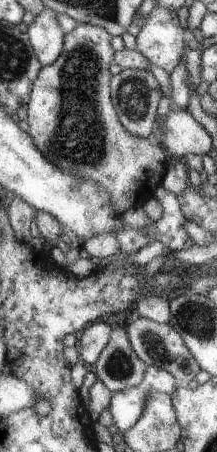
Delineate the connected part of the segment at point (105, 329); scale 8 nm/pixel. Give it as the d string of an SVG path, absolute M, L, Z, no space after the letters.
M93 322L78 335L76 349L86 366L92 368L111 339L111 326L105 322Z

